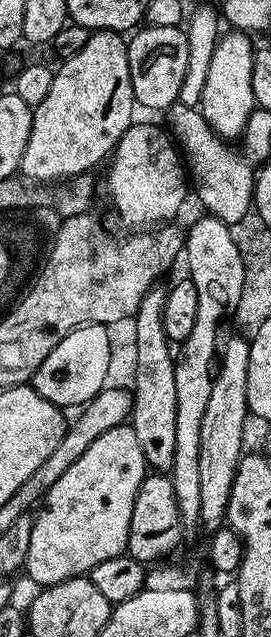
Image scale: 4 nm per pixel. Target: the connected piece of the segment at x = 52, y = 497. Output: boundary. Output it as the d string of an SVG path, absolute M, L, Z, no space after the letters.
M129 425L109 429L109 433L101 433L61 477L57 477L57 485L49 489L49 493L41 501L39 515L34 516L33 538L29 540L29 557L25 575L40 588L52 587L63 583L66 579L77 579L86 576L101 561L109 561L109 557L117 557L127 550L129 537L129 517L133 517L133 501L137 497L137 489L147 478L149 468L145 461L145 453L141 453L141 444L137 441L137 433Z

